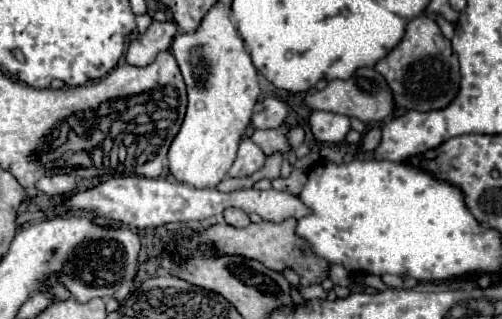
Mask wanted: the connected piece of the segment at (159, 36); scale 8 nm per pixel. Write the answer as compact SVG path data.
M153 22L143 36L135 38L129 44L129 50L125 54L127 64L149 66L159 52L171 48L175 34L177 34L175 22Z

